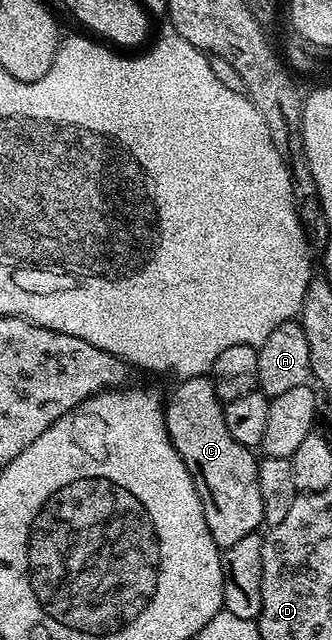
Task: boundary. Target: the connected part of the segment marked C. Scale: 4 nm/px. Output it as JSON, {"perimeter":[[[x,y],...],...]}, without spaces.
{"perimeter":[[[197,375],[181,380],[177,386],[170,399],[168,395],[164,403],[166,428],[174,448],[178,450],[190,476],[194,478],[200,505],[204,505],[204,521],[208,521],[208,529],[216,545],[225,549],[236,545],[240,537],[255,534],[263,526],[264,501],[260,501],[259,460],[254,459],[255,452],[251,448],[240,445],[240,441],[236,441],[232,433],[228,433],[228,425],[224,425],[224,404],[216,393],[213,378]]]}

